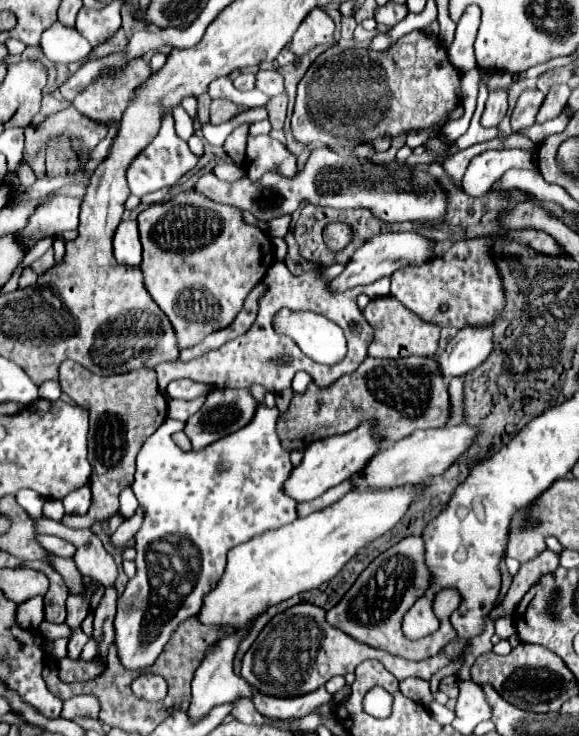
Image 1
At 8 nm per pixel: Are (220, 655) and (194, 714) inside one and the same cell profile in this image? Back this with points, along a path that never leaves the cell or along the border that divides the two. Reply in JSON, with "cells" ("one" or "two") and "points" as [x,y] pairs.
{"cells":"one","points":[[201,686]]}

